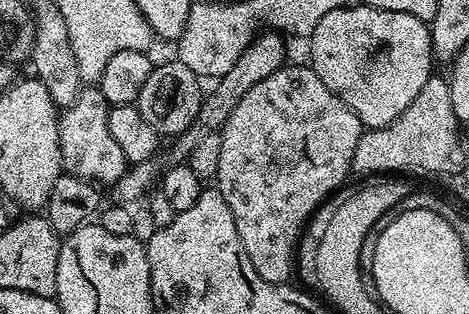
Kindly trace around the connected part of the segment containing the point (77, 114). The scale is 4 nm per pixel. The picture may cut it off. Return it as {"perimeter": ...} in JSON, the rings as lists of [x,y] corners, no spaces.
{"perimeter":[[[86,86],[70,105],[61,109],[58,118],[62,167],[71,176],[79,176],[99,186],[112,186],[126,173],[128,167],[124,150],[108,130],[111,105],[97,87]]]}

